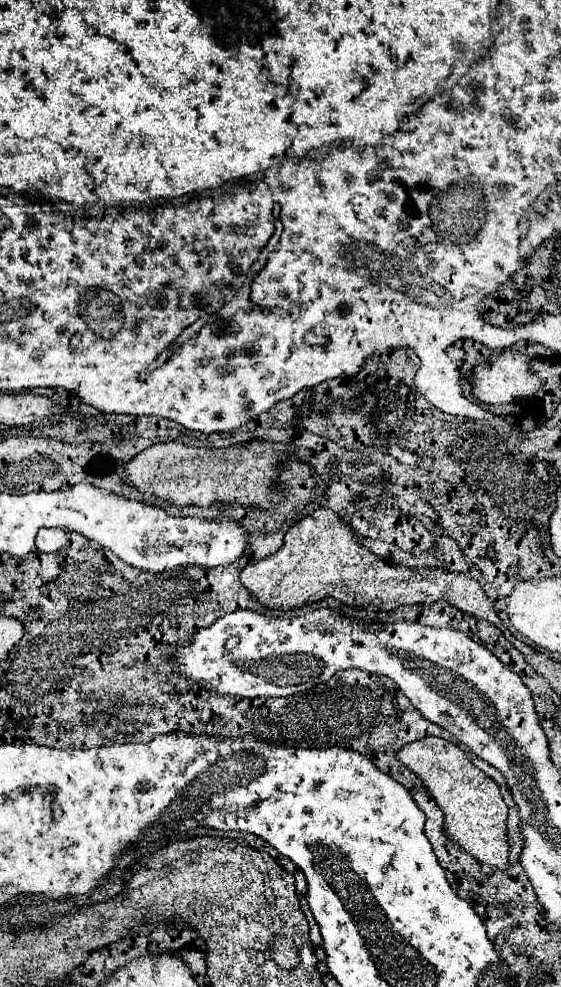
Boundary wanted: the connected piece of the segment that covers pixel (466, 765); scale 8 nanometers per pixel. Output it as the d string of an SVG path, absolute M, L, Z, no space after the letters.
M409 747L397 751L397 761L413 771L425 785L427 793L443 811L443 835L457 843L465 853L473 855L481 865L479 871L491 875L491 845L507 843L507 805L499 793L499 785L479 771L469 757L457 747Z

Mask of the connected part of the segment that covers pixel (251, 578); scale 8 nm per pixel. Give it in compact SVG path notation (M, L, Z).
M317 509L309 517L297 521L287 533L283 547L241 571L241 583L249 595L267 609L299 609L309 603L333 597L349 607L373 607L393 613L407 605L431 605L449 599L449 571L401 569L375 557L361 547L349 523L341 521L331 509Z

